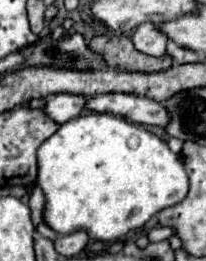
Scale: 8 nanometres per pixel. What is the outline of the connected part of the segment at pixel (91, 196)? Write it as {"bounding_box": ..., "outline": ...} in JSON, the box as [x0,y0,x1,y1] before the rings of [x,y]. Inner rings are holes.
{"bounding_box":[35,114,189,242],"outline":[[[81,114],[49,136],[37,150],[39,172],[35,186],[45,194],[43,220],[57,234],[73,234],[85,230],[89,238],[115,242],[128,232],[141,228],[153,214],[179,204],[189,191],[189,180],[181,156],[173,154],[169,146],[153,132],[139,124],[113,114]]]}

